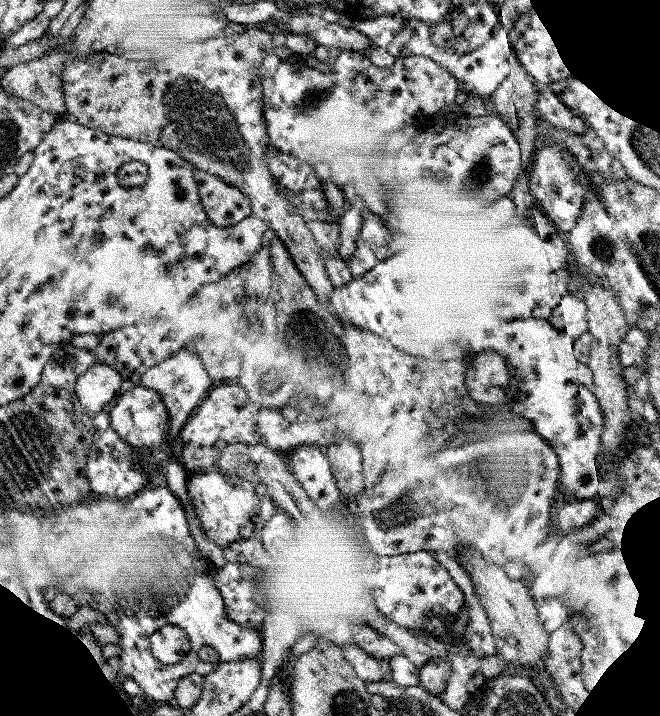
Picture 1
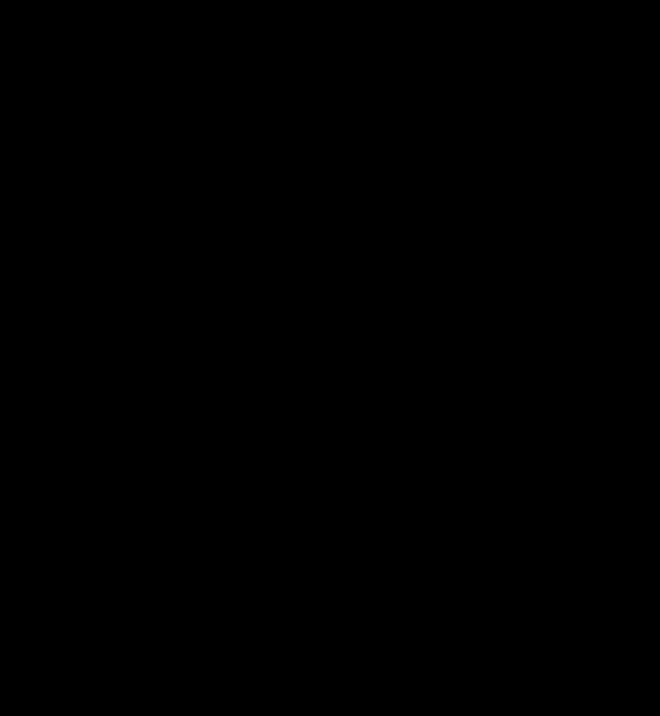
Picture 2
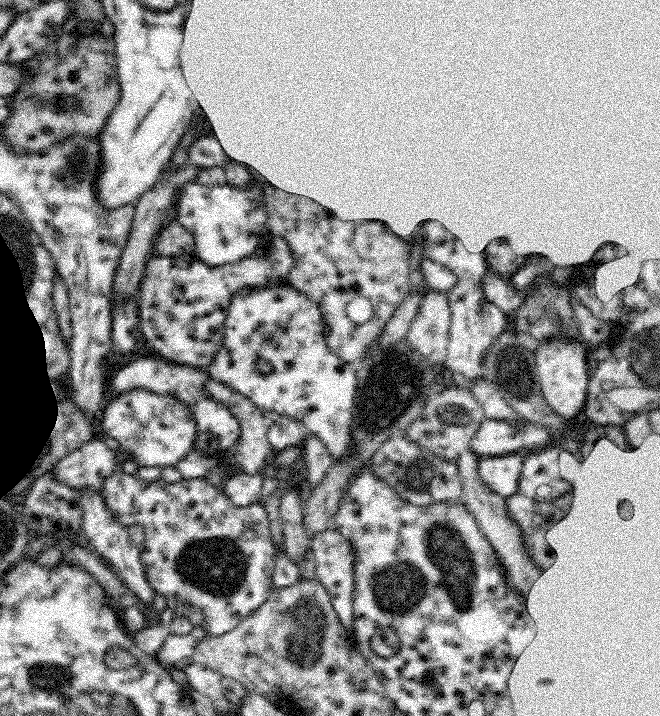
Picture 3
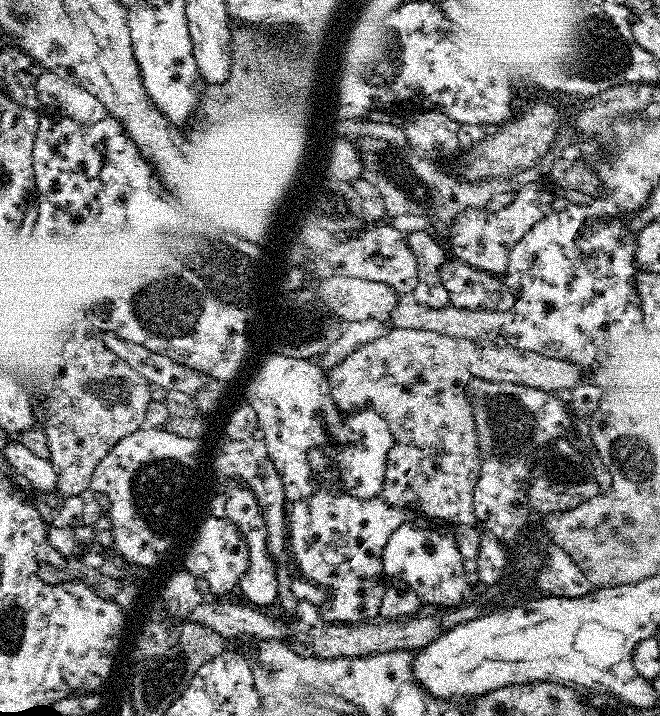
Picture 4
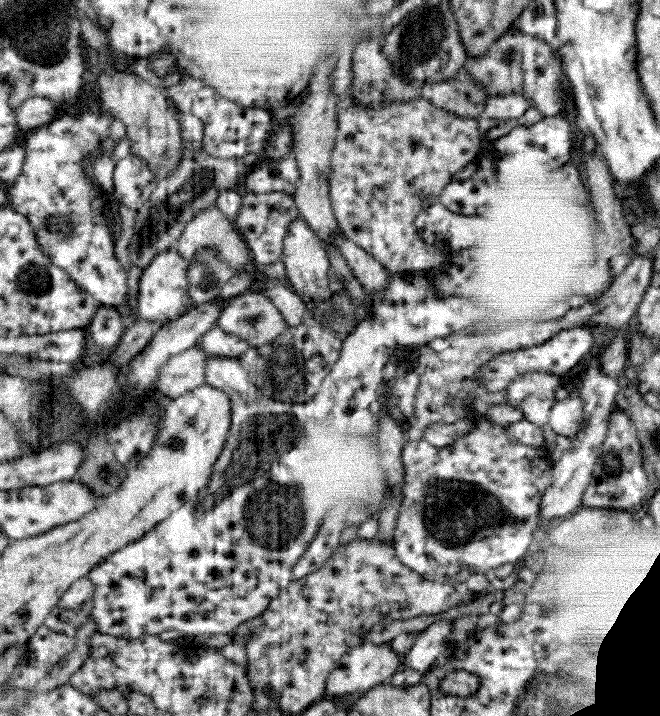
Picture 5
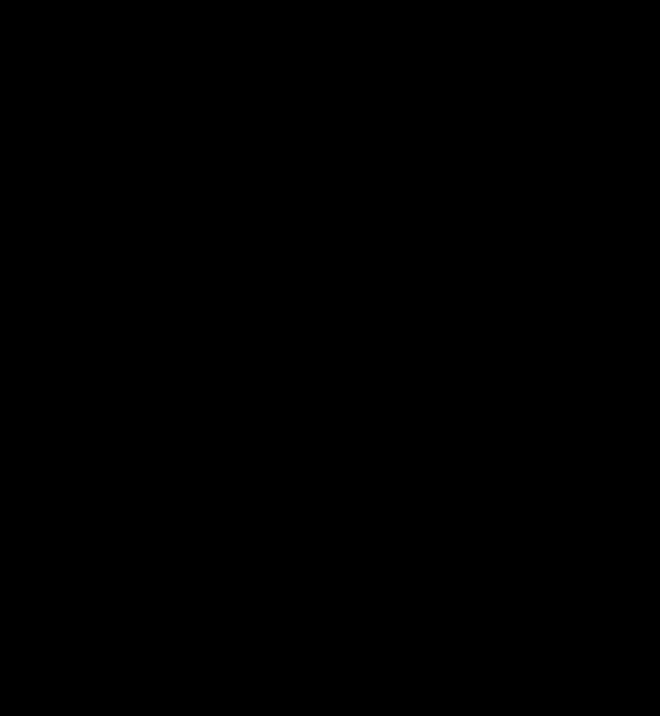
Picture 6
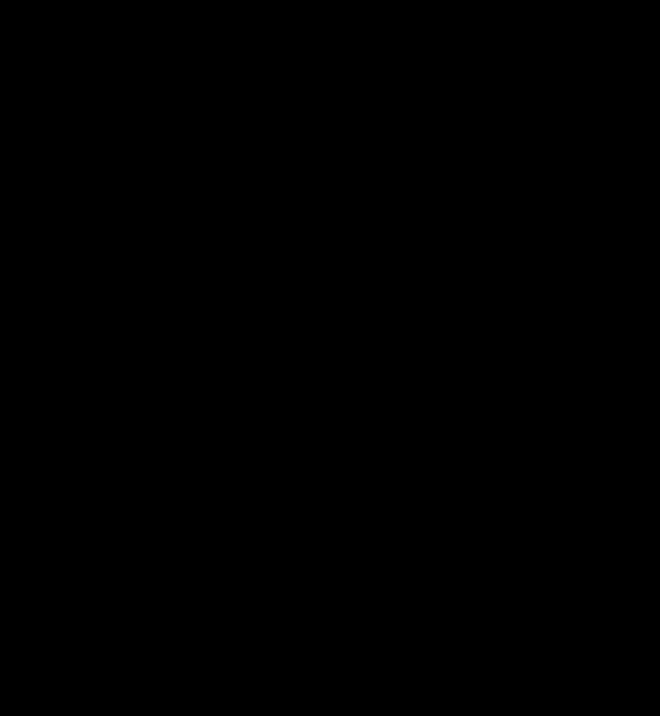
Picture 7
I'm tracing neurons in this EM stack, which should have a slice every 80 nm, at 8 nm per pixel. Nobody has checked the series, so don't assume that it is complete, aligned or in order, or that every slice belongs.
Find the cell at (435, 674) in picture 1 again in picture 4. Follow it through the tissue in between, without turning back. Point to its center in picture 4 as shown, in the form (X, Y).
(651, 255)

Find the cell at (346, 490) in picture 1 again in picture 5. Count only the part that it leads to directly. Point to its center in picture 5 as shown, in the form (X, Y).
(306, 265)

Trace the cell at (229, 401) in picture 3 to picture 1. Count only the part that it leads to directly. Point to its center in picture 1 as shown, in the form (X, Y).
(383, 242)

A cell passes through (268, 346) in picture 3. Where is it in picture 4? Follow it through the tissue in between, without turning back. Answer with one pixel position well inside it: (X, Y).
(186, 289)

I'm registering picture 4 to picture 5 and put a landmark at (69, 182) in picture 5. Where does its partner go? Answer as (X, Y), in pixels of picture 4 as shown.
(428, 69)

